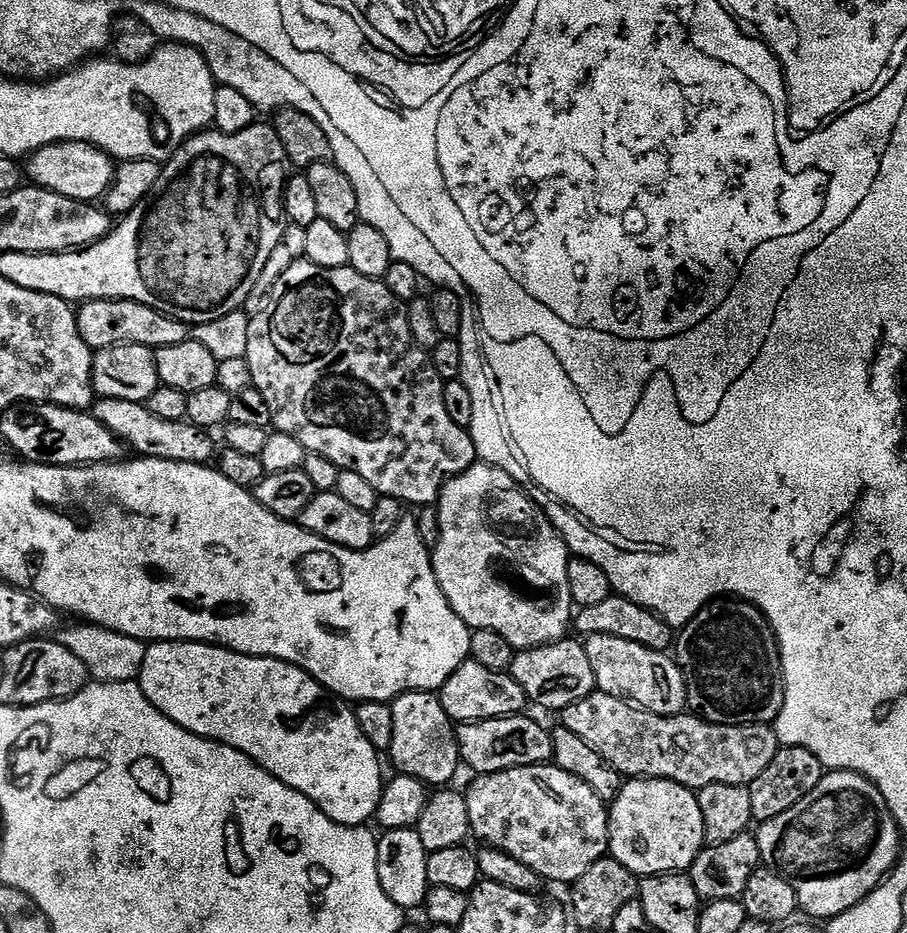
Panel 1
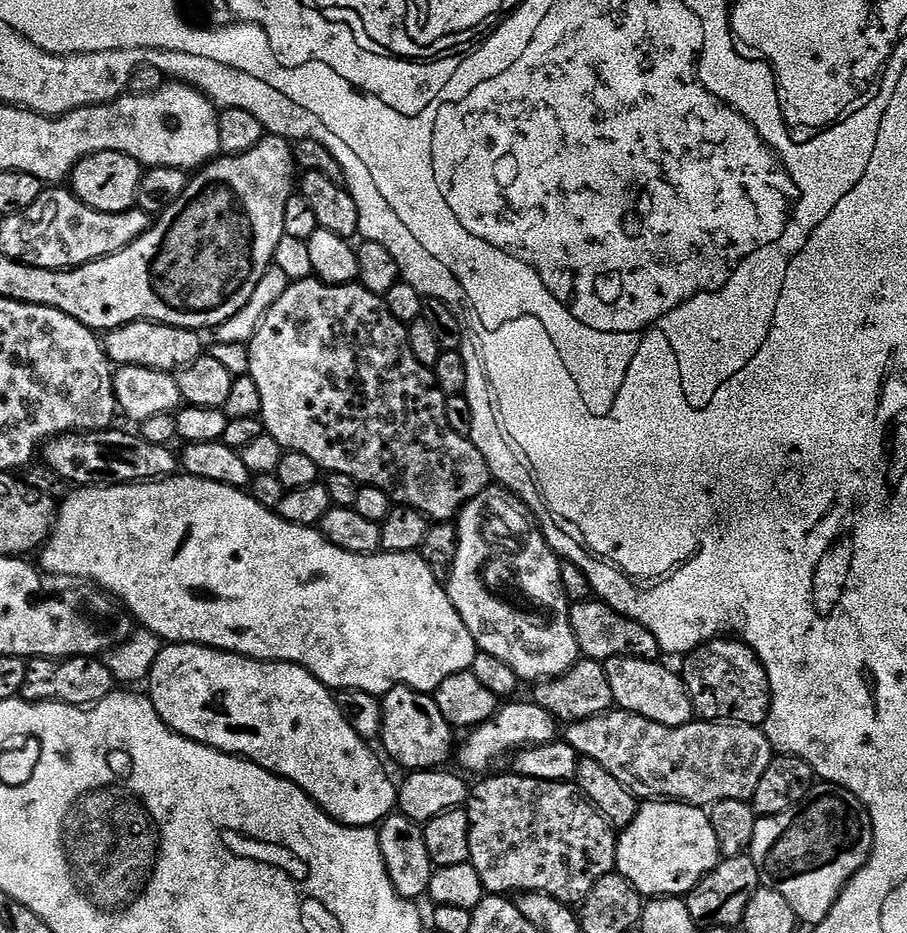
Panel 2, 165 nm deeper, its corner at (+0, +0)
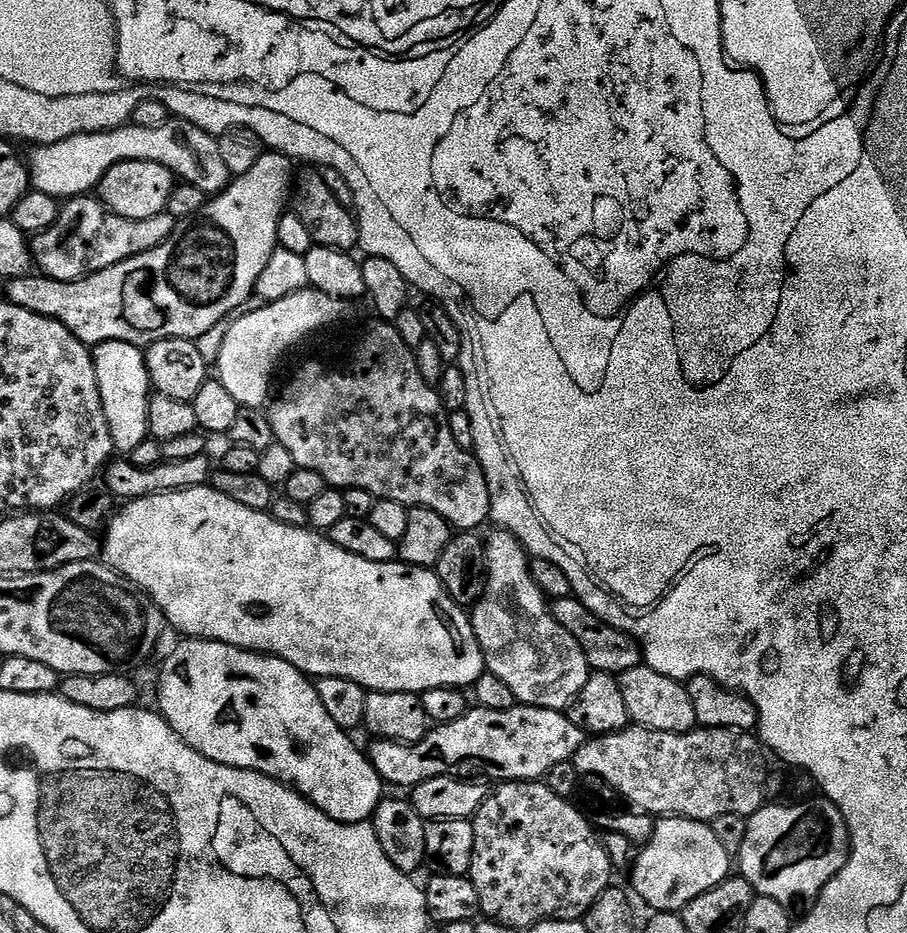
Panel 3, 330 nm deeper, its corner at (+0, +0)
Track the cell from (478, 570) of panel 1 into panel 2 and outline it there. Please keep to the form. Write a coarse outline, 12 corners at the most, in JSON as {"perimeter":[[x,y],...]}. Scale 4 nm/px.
{"perimeter":[[489,486],[454,523],[446,587],[524,682],[581,655],[562,560]]}

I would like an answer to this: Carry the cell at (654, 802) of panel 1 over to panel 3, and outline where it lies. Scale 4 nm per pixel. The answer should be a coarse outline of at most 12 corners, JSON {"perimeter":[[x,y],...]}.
{"perimeter":[[666,816],[635,853],[635,895],[680,914],[728,879],[705,821]]}

